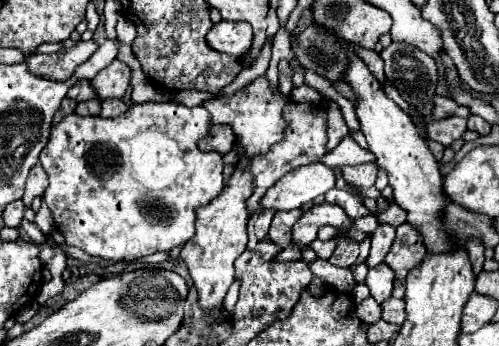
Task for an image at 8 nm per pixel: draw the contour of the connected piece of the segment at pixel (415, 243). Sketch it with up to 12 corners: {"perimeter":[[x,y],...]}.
{"perimeter":[[396,228],[386,264],[396,272],[394,298],[404,298],[406,276],[426,256],[420,234]]}

